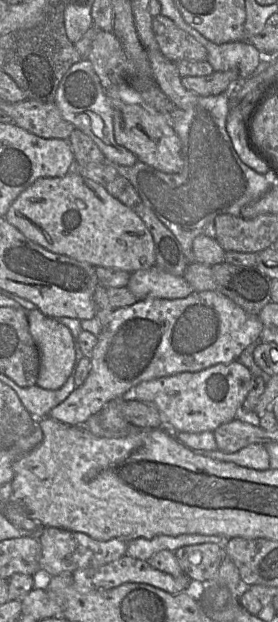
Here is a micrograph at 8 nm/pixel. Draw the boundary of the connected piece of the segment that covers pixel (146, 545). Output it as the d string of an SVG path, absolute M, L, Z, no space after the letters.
M184 534L179 536L159 535L151 539L137 538L127 542L126 555L147 561L161 550L175 552L177 549L202 543L215 543L223 547L223 537L216 535Z

